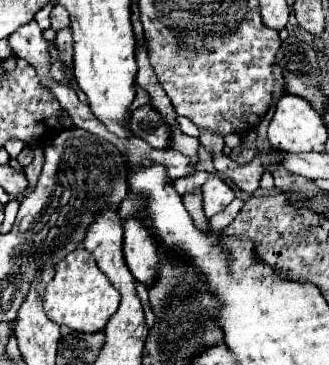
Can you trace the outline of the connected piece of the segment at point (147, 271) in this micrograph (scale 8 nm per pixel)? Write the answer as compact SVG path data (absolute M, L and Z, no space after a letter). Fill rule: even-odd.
M131 217L123 223L125 243L123 253L133 277L145 287L153 285L159 269L159 253L153 239L149 239L147 229L141 225L137 217Z

